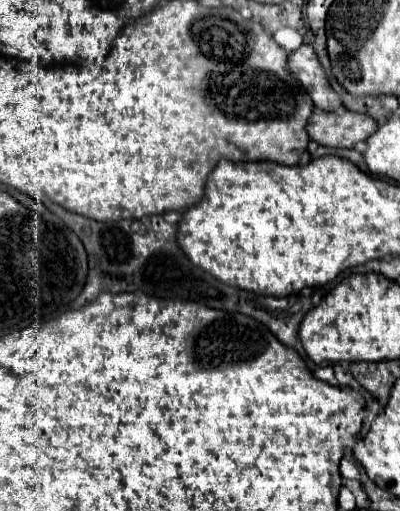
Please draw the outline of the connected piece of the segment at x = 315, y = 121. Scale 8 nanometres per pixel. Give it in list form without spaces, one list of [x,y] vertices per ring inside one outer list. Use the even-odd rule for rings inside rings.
[[[315,111],[309,119],[307,131],[313,141],[325,147],[347,147],[365,141],[377,129],[377,121],[363,113],[345,111],[343,115]]]

